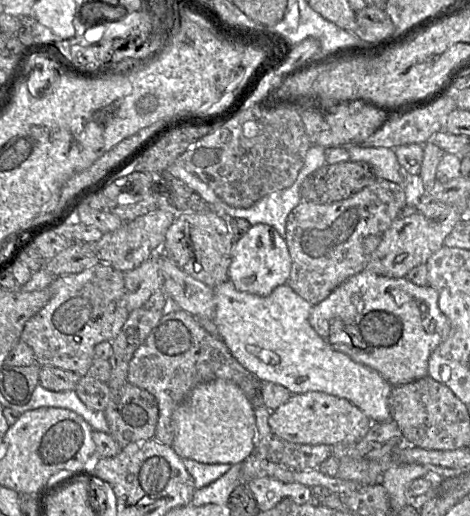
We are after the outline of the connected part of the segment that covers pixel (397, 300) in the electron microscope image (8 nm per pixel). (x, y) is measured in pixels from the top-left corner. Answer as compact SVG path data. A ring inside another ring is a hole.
M368 270L350 277L334 289L331 294L319 304L313 305L309 314L309 322L312 328L336 351L344 353L353 361L368 366L378 372L393 387L404 385L428 376L428 361L433 350L445 341L451 333L451 325L438 305L438 292L431 286L418 286L410 282L406 277L390 278L375 274Z

